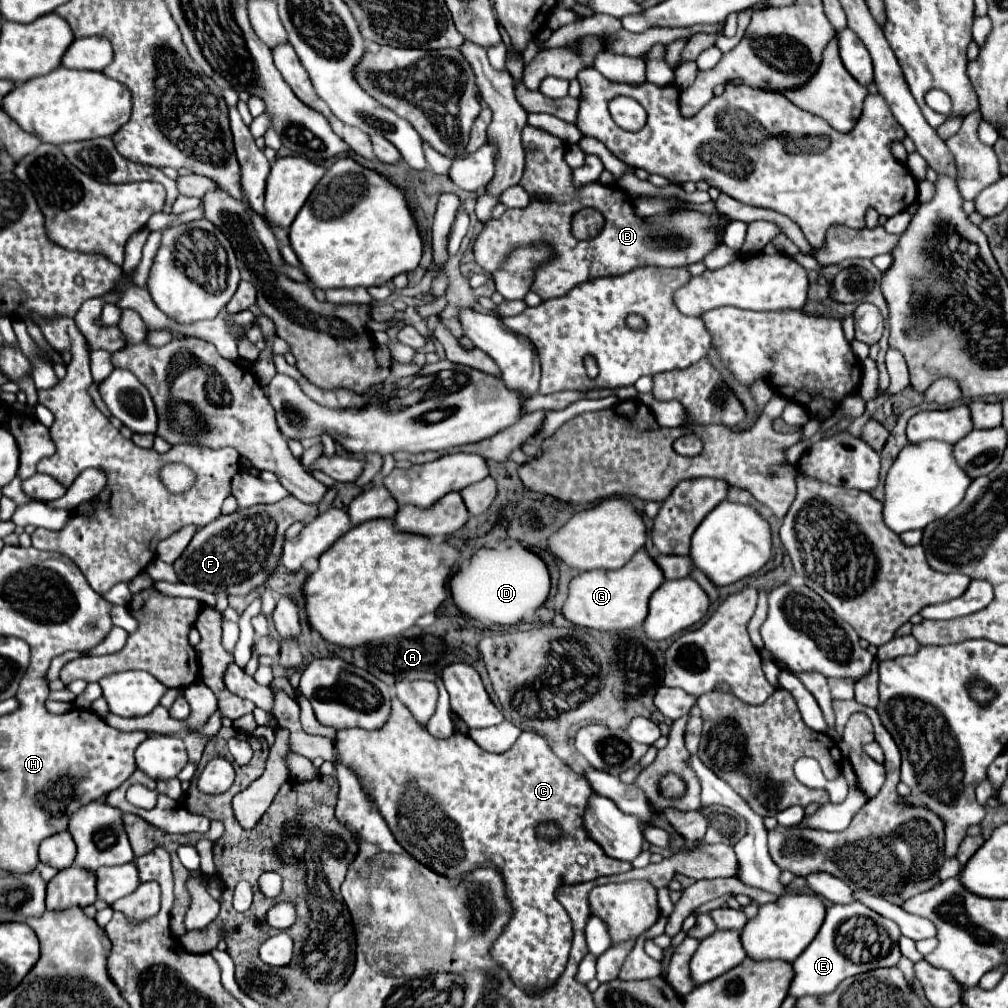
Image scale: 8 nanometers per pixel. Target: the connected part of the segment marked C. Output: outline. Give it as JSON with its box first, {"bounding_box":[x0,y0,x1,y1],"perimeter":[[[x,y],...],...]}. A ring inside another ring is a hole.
{"bounding_box":[335,696,631,994],"perimeter":[[[393,696],[393,710],[391,710],[391,716],[389,716],[389,722],[379,728],[379,730],[363,730],[363,728],[349,728],[349,730],[339,730],[337,732],[337,746],[335,746],[335,762],[341,762],[345,764],[347,768],[355,770],[359,780],[363,782],[365,790],[369,790],[369,796],[371,800],[377,804],[381,816],[385,818],[387,826],[391,828],[395,840],[413,856],[417,858],[419,862],[423,862],[425,866],[429,866],[431,870],[439,872],[439,874],[447,874],[447,876],[461,876],[465,872],[471,872],[473,868],[481,868],[481,866],[493,866],[493,868],[499,868],[501,874],[505,876],[505,886],[507,886],[507,896],[513,904],[513,916],[511,916],[511,922],[505,926],[503,934],[497,938],[497,942],[493,944],[493,950],[491,950],[491,956],[495,958],[495,962],[499,966],[503,966],[509,974],[511,974],[511,980],[523,988],[527,994],[539,994],[551,986],[555,986],[555,982],[559,980],[559,976],[563,974],[565,970],[565,964],[567,964],[567,958],[569,958],[569,950],[571,950],[571,936],[573,936],[573,930],[571,930],[571,920],[567,916],[567,912],[563,910],[563,906],[555,900],[555,890],[561,886],[561,884],[579,884],[583,882],[589,882],[589,880],[595,880],[599,876],[611,876],[611,874],[621,874],[621,872],[627,872],[631,870],[631,864],[629,862],[621,862],[621,860],[613,860],[609,858],[591,838],[589,834],[585,832],[583,824],[581,824],[581,818],[583,818],[583,810],[587,806],[587,800],[591,796],[591,786],[589,782],[573,772],[569,766],[565,766],[549,748],[547,740],[533,734],[533,732],[523,732],[517,742],[503,754],[491,754],[491,752],[485,752],[481,746],[477,746],[469,734],[465,732],[459,732],[455,730],[453,736],[449,738],[435,738],[427,732],[425,726],[417,724],[417,720],[413,718],[413,714],[409,714],[409,710],[403,706],[403,702],[399,702],[397,696]],[[543,822],[553,822],[561,828],[561,838],[539,838],[537,836],[537,826],[543,824]]]}

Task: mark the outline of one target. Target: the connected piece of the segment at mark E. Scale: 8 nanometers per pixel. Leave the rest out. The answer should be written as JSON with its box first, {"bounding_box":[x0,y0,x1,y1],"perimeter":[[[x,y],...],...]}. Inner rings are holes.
{"bounding_box":[789,902,901,998],"perimeter":[[[851,902],[851,904],[833,904],[827,908],[827,916],[825,916],[825,922],[819,930],[819,934],[815,936],[815,940],[805,948],[805,952],[799,956],[799,960],[793,962],[793,968],[795,968],[795,978],[791,982],[791,988],[789,988],[789,994],[795,996],[795,998],[801,998],[801,996],[811,996],[811,994],[829,994],[833,992],[845,978],[849,976],[855,976],[855,974],[861,974],[861,972],[869,972],[869,970],[875,970],[875,968],[885,968],[885,966],[897,966],[899,958],[901,958],[901,952],[899,952],[899,926],[893,922],[893,920],[887,920],[883,916],[879,916],[877,912],[869,910],[867,906],[859,904],[859,902]],[[847,918],[869,918],[875,922],[875,926],[879,930],[887,930],[887,936],[891,938],[891,948],[887,952],[887,956],[875,956],[875,954],[865,954],[861,956],[857,962],[847,958],[839,946],[835,946],[835,936],[837,936],[837,928],[847,920]]]}

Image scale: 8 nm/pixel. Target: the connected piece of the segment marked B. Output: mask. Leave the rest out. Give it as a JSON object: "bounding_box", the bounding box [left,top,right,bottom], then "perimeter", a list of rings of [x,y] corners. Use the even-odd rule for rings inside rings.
{"bounding_box":[475,126,729,300],"perimeter":[[[525,126],[523,128],[523,148],[525,148],[525,172],[521,178],[521,186],[527,190],[527,194],[531,198],[531,204],[523,210],[505,210],[505,214],[499,220],[489,220],[481,232],[481,236],[475,242],[475,258],[477,264],[483,266],[489,272],[495,272],[497,266],[503,262],[503,258],[517,246],[525,246],[525,244],[535,244],[535,242],[551,242],[553,248],[557,250],[557,256],[547,262],[545,266],[541,266],[535,274],[535,282],[531,286],[531,290],[535,294],[539,294],[541,300],[549,300],[549,298],[559,298],[563,294],[567,294],[573,286],[579,286],[583,282],[589,282],[593,278],[603,278],[603,276],[623,276],[639,266],[659,266],[659,268],[681,268],[681,266],[689,266],[695,264],[699,260],[705,258],[707,252],[711,252],[713,248],[717,248],[717,228],[725,226],[729,222],[727,216],[709,216],[697,210],[687,210],[687,212],[673,212],[673,214],[665,214],[665,216],[655,216],[655,218],[647,218],[641,220],[635,212],[633,206],[627,198],[627,194],[617,188],[617,186],[601,186],[601,184],[587,184],[581,190],[577,190],[571,182],[571,168],[565,164],[565,142],[561,142],[559,138],[533,128],[533,126]],[[583,208],[595,208],[603,214],[605,218],[605,226],[603,230],[591,238],[591,240],[575,240],[575,236],[571,234],[571,218],[583,210]]]}

